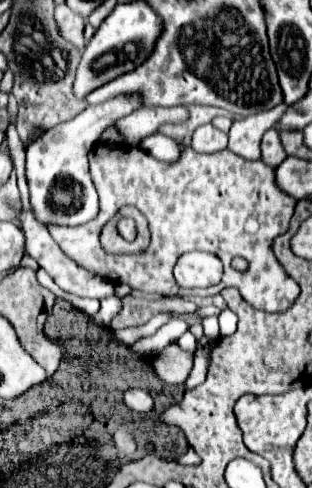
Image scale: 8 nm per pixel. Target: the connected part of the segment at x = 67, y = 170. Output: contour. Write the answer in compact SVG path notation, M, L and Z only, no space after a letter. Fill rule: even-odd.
M120 94L98 106L88 106L74 120L58 124L42 138L26 146L26 178L30 184L30 204L36 220L42 224L78 226L98 216L98 194L88 172L88 152L102 132L120 118L142 108L140 94Z

